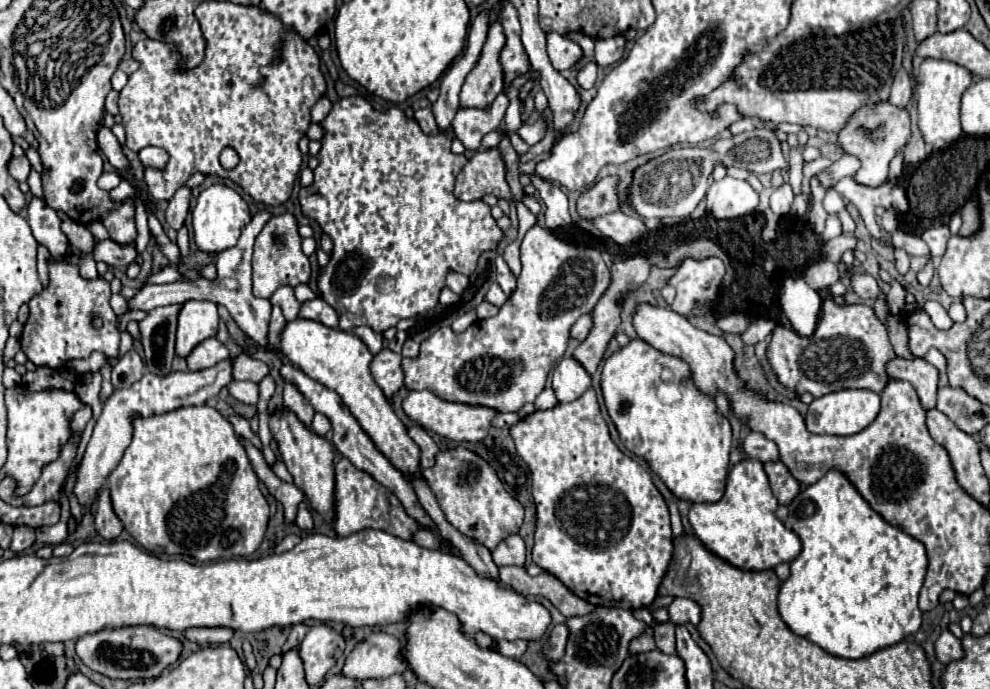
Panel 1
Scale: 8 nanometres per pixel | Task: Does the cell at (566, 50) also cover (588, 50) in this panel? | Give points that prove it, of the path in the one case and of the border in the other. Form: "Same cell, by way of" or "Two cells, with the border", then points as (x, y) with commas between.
Two cells, with the border (564, 35), (564, 37), (568, 40), (572, 40), (572, 42), (575, 42), (576, 44), (579, 44), (581, 46), (585, 59)

